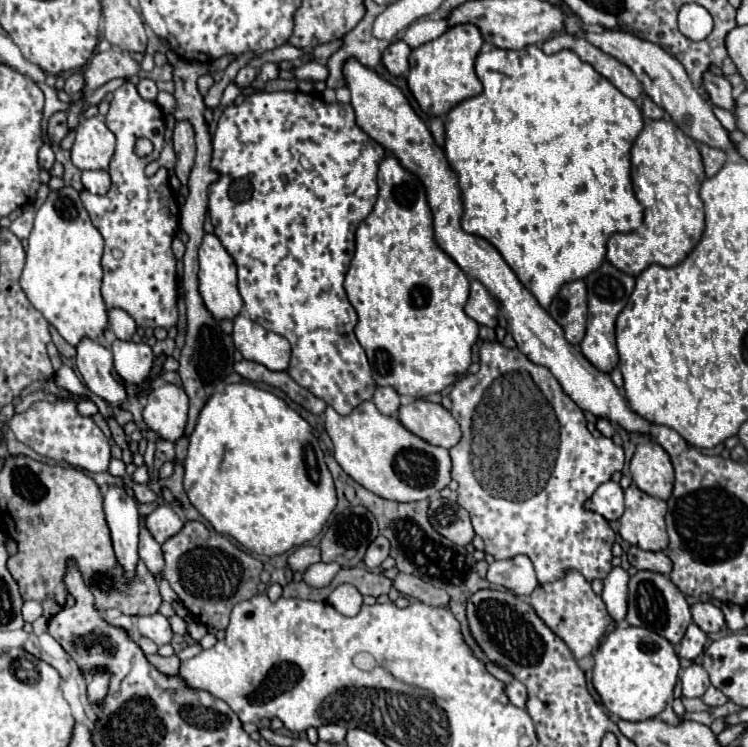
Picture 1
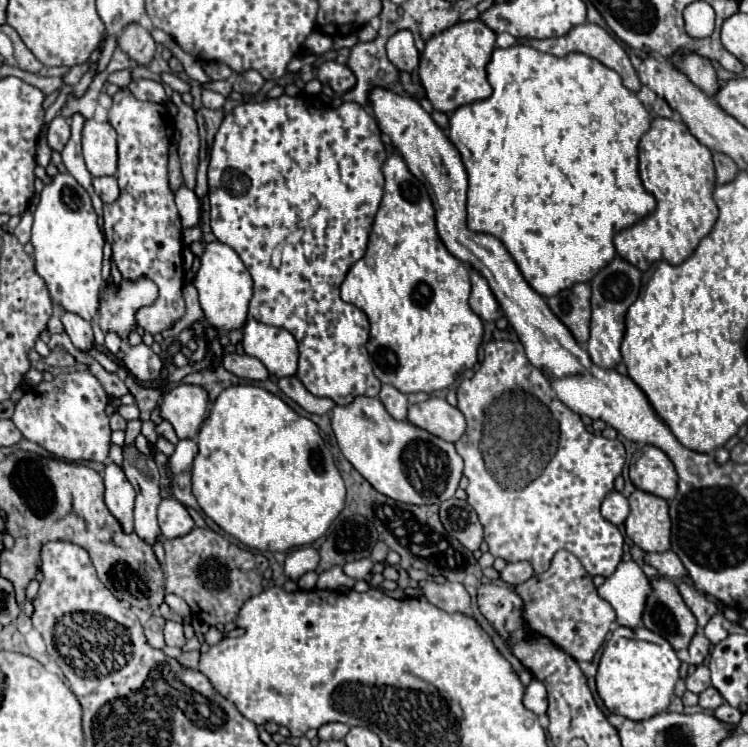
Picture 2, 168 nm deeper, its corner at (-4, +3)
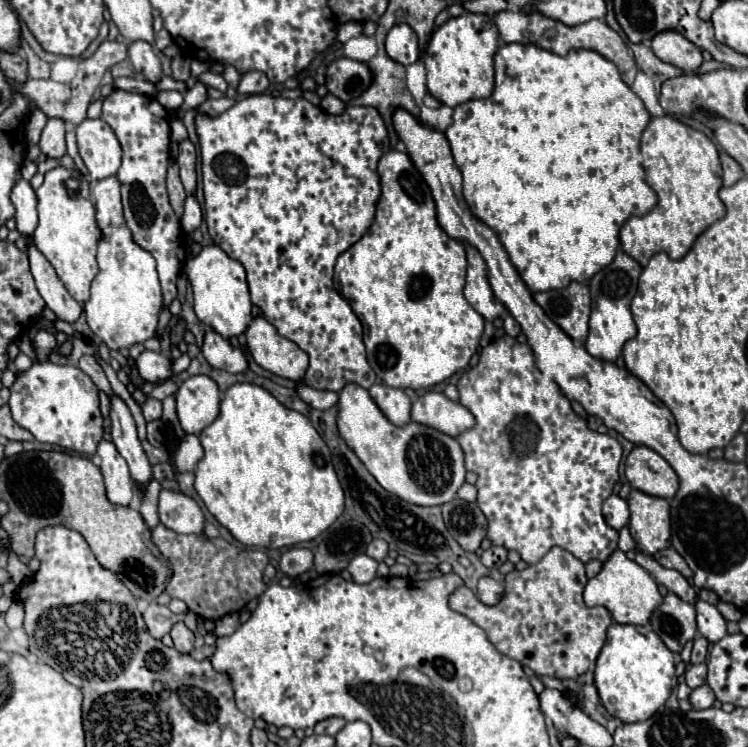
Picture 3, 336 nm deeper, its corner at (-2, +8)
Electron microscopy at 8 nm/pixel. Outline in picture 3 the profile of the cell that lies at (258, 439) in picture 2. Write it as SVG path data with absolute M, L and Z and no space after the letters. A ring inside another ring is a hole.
M234 383L222 397L220 415L200 435L204 457L196 465L194 489L216 521L240 543L282 549L310 541L326 531L344 511L344 491L332 467L330 449L310 419L286 409L270 391L254 383Z

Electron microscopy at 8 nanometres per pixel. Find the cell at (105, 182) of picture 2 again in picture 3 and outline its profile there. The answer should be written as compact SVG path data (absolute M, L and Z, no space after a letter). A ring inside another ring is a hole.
M106 177L90 185L90 195L96 205L96 221L104 239L98 243L98 275L92 281L90 299L84 303L84 313L90 329L110 347L122 349L136 343L144 343L154 337L158 325L158 313L162 309L160 281L156 273L156 261L150 253L140 249L132 241L132 233L124 225L120 203L120 181Z

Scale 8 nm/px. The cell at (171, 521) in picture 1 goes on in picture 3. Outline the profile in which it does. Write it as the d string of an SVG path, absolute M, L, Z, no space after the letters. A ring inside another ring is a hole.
M160 491L158 501L158 513L160 523L174 533L202 533L204 529L204 515L198 503L184 495L174 491Z

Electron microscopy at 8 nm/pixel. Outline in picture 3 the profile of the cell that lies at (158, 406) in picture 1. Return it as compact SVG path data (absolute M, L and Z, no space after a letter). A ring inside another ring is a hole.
M208 375L186 379L176 391L176 411L184 433L198 435L218 417L220 389Z

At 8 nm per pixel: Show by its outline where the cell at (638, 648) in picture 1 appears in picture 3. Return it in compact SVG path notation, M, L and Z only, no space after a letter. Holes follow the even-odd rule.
M612 623L596 661L594 684L602 705L612 717L624 723L636 723L650 719L668 701L676 685L675 667L675 654L668 651L664 641L648 625Z

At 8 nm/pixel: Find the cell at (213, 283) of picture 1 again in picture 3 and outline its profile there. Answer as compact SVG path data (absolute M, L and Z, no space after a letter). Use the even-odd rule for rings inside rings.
M206 245L196 257L186 261L184 271L194 291L194 311L198 319L226 339L238 337L240 333L244 333L252 319L250 289L248 289L244 267L236 259L230 259L220 247Z

